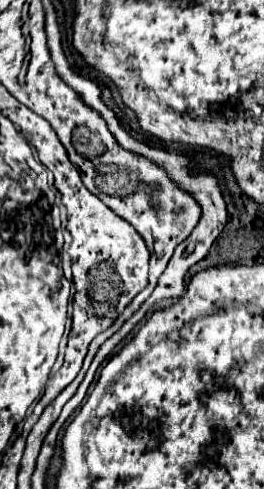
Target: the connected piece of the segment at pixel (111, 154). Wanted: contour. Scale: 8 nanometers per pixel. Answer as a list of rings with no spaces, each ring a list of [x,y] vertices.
[[[90,109],[86,111],[86,123],[82,123],[82,127],[98,131],[102,139],[98,139],[98,143],[90,143],[90,151],[86,151],[86,143],[82,143],[82,155],[70,161],[78,167],[82,183],[88,187],[88,191],[108,205],[118,217],[128,221],[146,241],[150,249],[150,283],[144,291],[152,293],[158,277],[174,253],[174,247],[182,243],[182,239],[186,239],[198,223],[200,205],[186,191],[176,187],[176,183],[172,183],[154,163],[142,159],[140,155],[122,151],[122,147],[114,143],[114,137],[110,137],[106,123],[102,123],[98,115],[92,115]]]

